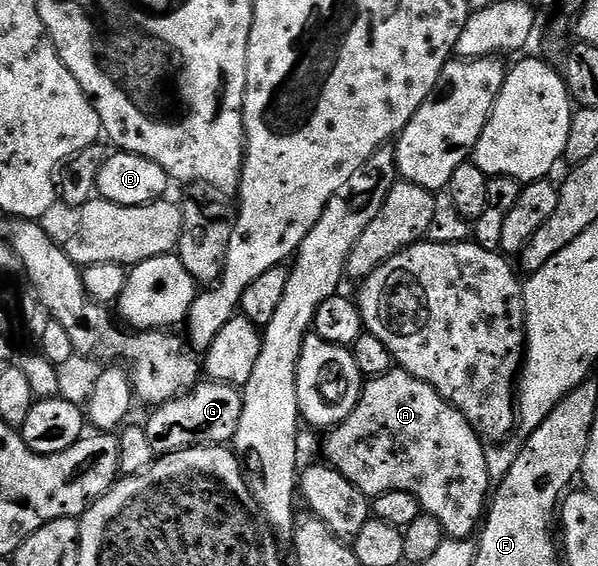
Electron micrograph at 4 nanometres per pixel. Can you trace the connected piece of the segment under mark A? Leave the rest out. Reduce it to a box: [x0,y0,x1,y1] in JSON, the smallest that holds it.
[323,369,490,540]

